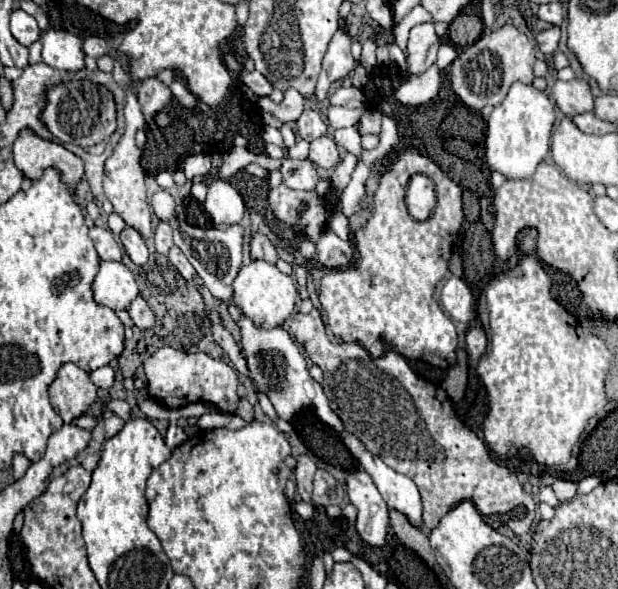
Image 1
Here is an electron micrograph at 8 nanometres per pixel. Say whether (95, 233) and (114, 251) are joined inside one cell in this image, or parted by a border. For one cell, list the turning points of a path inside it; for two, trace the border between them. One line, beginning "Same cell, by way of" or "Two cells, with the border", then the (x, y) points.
Same cell, by way of (108, 241)

